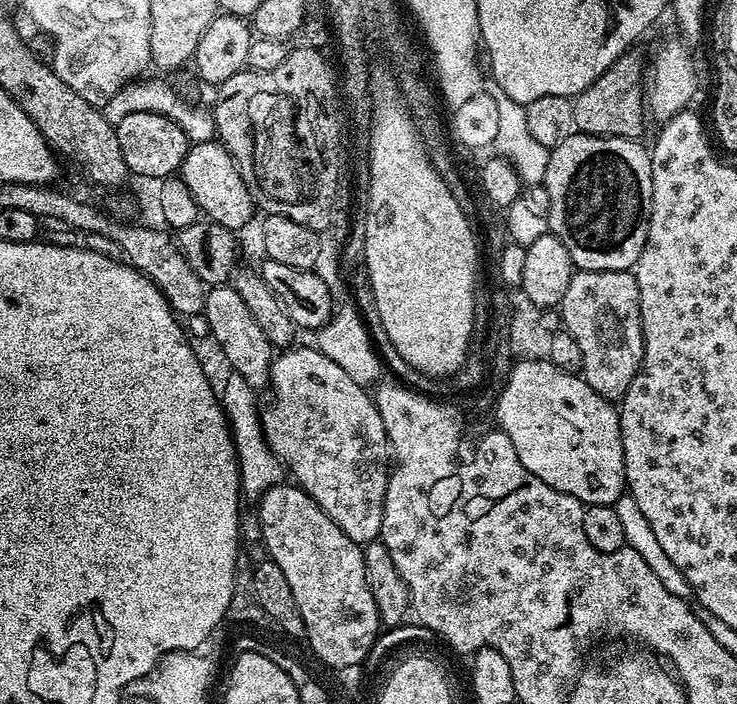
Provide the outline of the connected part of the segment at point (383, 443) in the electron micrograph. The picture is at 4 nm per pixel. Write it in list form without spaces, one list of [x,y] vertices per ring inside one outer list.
[[[315,346],[309,348],[289,347],[287,350],[279,353],[280,357],[272,360],[272,371],[270,373],[270,393],[272,397],[268,400],[268,405],[263,405],[260,421],[264,427],[264,437],[270,446],[270,450],[284,465],[285,469],[290,473],[291,479],[295,481],[299,487],[304,489],[310,499],[323,510],[334,523],[340,527],[342,531],[350,537],[355,544],[361,546],[369,544],[371,540],[377,539],[380,535],[380,527],[382,526],[382,510],[384,509],[384,499],[386,498],[386,486],[390,475],[390,445],[388,443],[388,435],[384,429],[384,419],[380,416],[379,410],[376,408],[376,401],[371,395],[366,393],[365,385],[354,382],[354,378],[350,378],[350,374],[346,374],[346,370],[342,370],[342,366],[338,366],[338,362],[330,362],[330,358],[326,358],[326,354],[322,354],[320,349]]]

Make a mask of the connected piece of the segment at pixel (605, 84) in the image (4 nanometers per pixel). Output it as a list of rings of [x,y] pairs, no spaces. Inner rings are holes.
[[[629,50],[618,57],[590,87],[582,90],[572,100],[572,122],[576,132],[585,132],[588,136],[613,136],[627,140],[640,140],[644,132],[646,117],[646,60],[637,50]]]

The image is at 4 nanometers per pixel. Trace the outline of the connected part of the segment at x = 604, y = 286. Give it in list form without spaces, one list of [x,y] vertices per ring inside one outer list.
[[[573,271],[570,286],[566,286],[566,294],[560,299],[559,312],[564,319],[563,327],[582,349],[584,380],[598,395],[619,401],[640,373],[644,357],[644,327],[635,275],[631,271]]]

